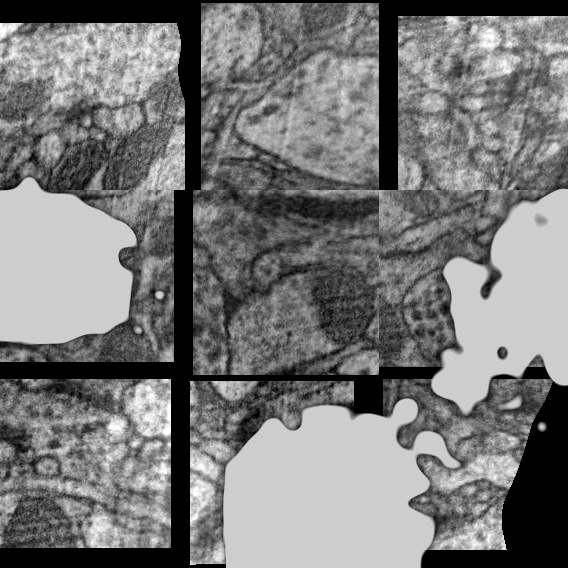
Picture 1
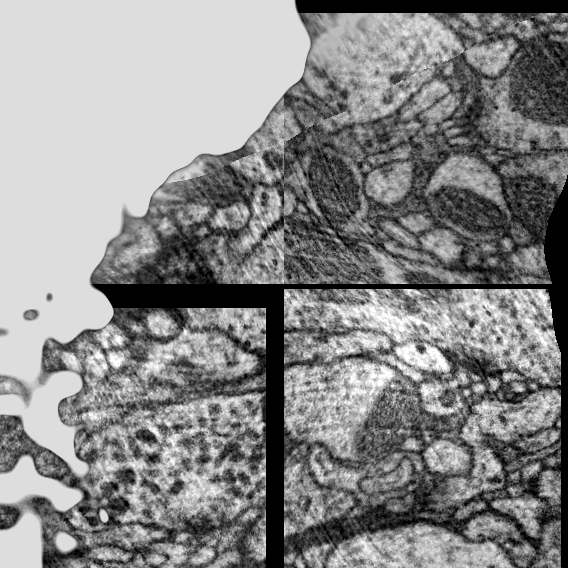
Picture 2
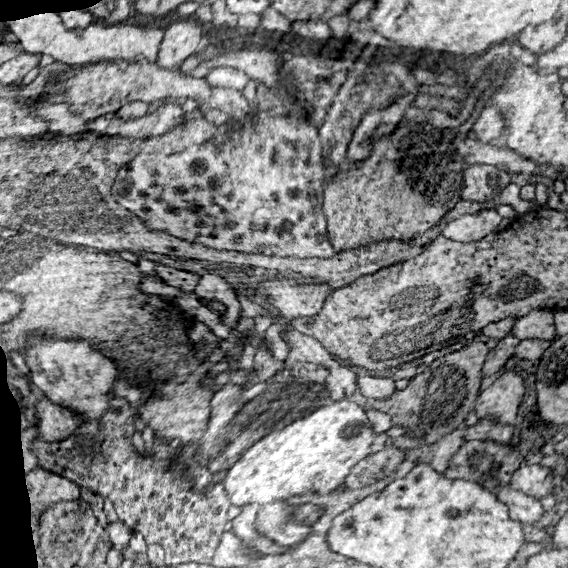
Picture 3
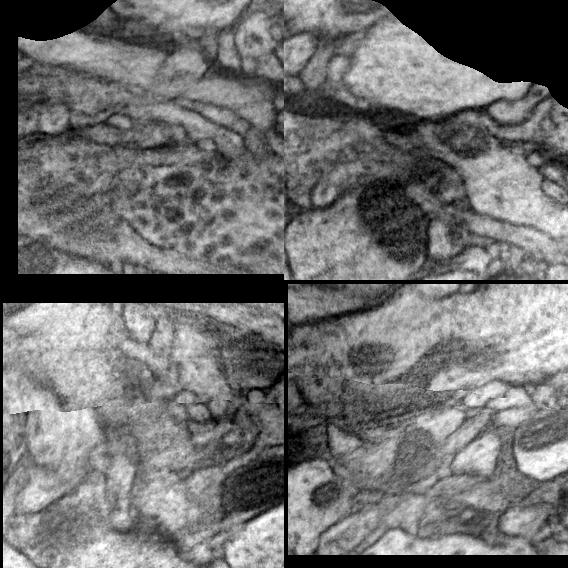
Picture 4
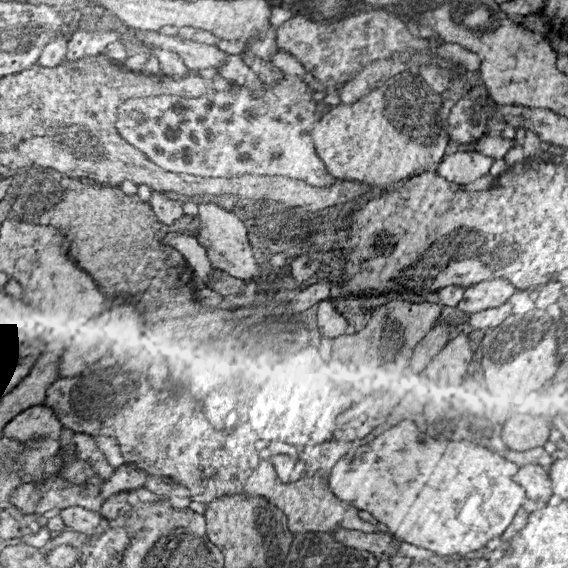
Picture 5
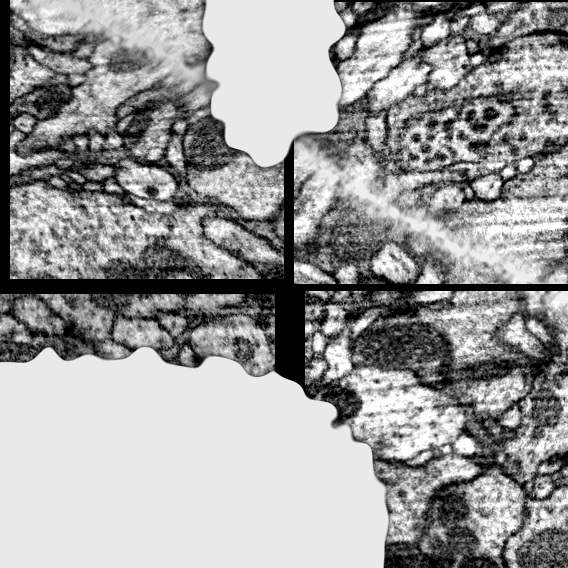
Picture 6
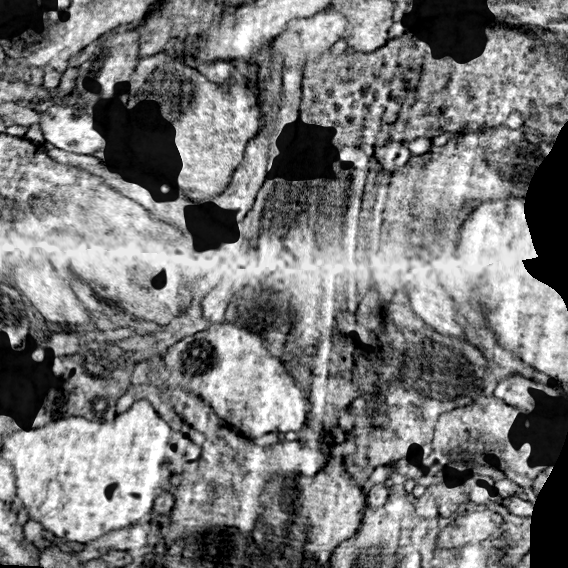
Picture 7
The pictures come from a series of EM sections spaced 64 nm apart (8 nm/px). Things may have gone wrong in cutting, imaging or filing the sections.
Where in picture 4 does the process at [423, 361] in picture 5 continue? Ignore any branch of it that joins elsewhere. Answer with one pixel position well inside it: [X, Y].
[466, 435]

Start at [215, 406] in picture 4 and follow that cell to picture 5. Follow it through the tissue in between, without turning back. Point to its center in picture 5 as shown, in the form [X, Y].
[238, 295]

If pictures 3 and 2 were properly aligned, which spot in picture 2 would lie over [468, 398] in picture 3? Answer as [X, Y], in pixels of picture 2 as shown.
[354, 191]

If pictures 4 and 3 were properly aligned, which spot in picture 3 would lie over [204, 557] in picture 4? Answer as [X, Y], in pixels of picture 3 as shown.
[205, 486]

